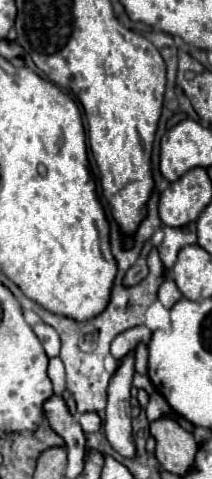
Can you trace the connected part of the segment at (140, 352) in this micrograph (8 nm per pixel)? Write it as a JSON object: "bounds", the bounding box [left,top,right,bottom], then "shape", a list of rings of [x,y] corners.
{"bounds":[135,343,147,373],"shape":[[[139,343],[135,347],[135,369],[139,373],[147,371],[147,345],[145,343]]]}

